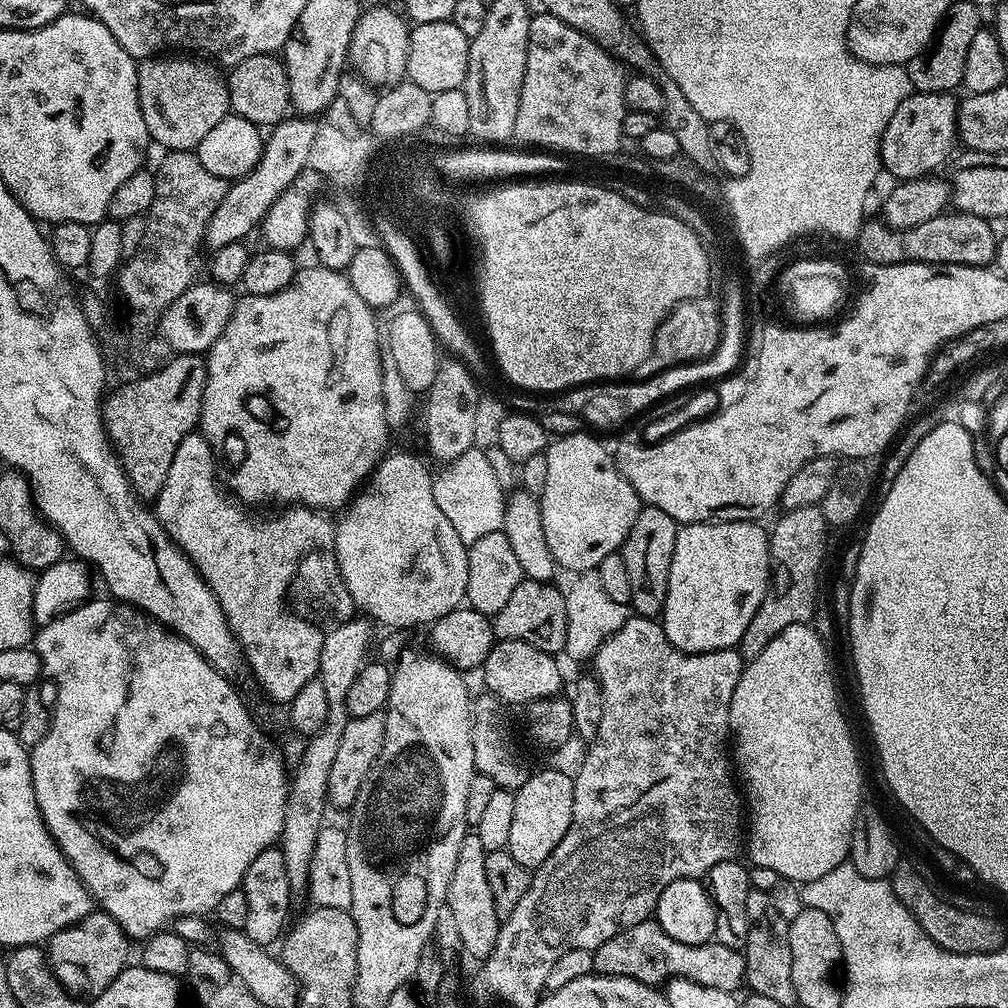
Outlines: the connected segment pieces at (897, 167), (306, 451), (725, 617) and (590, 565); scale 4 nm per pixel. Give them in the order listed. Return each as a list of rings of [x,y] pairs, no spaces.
[[[918,92],[912,95],[894,110],[894,118],[886,122],[886,130],[880,136],[880,162],[885,173],[897,176],[897,181],[921,179],[936,168],[944,159],[947,161],[953,155],[952,147],[957,147],[958,137],[956,135],[956,109],[958,100],[952,92]]]
[[[311,266],[301,267],[295,278],[286,286],[286,290],[278,290],[278,294],[265,296],[241,295],[237,299],[234,310],[230,314],[230,322],[226,322],[226,330],[214,342],[214,346],[206,353],[206,382],[202,394],[202,410],[200,411],[199,431],[213,446],[227,442],[231,436],[240,439],[240,461],[236,464],[235,495],[245,505],[280,504],[276,506],[303,506],[317,510],[328,508],[343,509],[355,497],[358,489],[376,471],[377,464],[384,459],[388,444],[390,425],[386,418],[386,406],[382,398],[382,328],[376,325],[377,313],[362,302],[362,298],[350,286],[344,272],[335,272],[329,268]]]
[[[714,520],[710,524],[685,524],[677,527],[662,623],[666,638],[678,650],[713,652],[739,645],[742,634],[746,634],[746,626],[750,626],[750,618],[754,618],[758,606],[762,606],[764,596],[768,593],[769,533],[762,525],[750,520]]]
[[[587,431],[576,432],[573,436],[564,436],[561,440],[553,439],[543,453],[546,458],[546,486],[539,492],[540,509],[542,510],[542,531],[546,534],[546,546],[561,569],[569,568],[572,574],[590,572],[596,569],[606,558],[606,554],[620,552],[624,540],[634,526],[642,507],[640,496],[622,478],[616,469],[613,453],[608,452]]]

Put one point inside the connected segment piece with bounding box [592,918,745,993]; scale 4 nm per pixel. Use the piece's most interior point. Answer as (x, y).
(644, 951)

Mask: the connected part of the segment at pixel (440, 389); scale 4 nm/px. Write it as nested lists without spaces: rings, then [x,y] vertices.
[[[455,358],[441,359],[434,383],[428,387],[424,400],[424,444],[437,460],[437,465],[447,466],[458,459],[476,443],[474,414],[482,392],[476,389],[478,380],[462,361]]]

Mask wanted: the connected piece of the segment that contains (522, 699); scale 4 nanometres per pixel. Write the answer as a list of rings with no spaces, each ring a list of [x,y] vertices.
[[[496,640],[490,654],[486,654],[482,665],[484,684],[492,696],[497,696],[504,704],[527,706],[533,700],[545,700],[561,695],[564,680],[560,677],[557,657],[551,652],[543,652],[526,642],[517,640]]]

